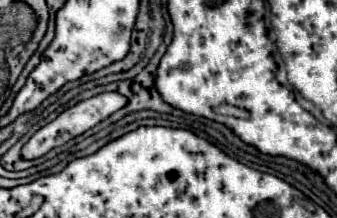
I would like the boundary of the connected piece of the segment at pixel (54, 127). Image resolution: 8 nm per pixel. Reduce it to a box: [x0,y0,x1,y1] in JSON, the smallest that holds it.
[20,93,128,159]

